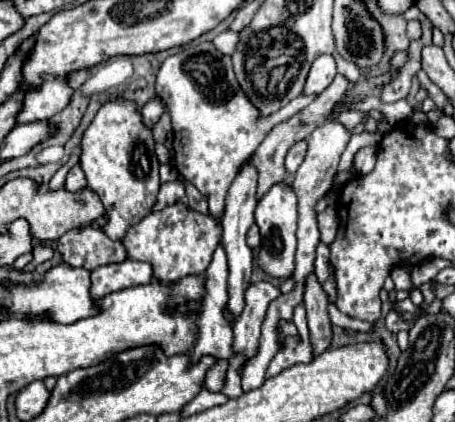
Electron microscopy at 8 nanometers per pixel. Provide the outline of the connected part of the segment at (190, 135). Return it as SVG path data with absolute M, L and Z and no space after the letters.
M212 42L188 44L178 54L166 58L156 76L156 94L164 100L168 112L170 112L170 118L172 118L172 130L174 130L172 144L174 144L174 152L176 152L176 168L186 180L190 180L202 194L208 196L210 214L218 220L222 218L222 206L224 206L224 198L230 188L230 182L236 178L240 166L256 152L256 148L260 146L264 136L270 132L270 128L282 120L294 116L298 110L302 110L312 100L318 98L316 94L312 94L312 96L302 94L302 96L294 98L294 102L290 102L290 106L284 106L282 110L278 110L278 114L272 114L270 118L258 118L258 110L254 110L254 106L250 106L250 100L242 94L242 88L238 86L238 82L234 78L230 56L218 52Z

